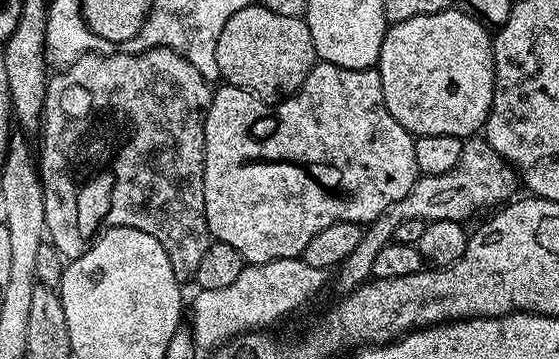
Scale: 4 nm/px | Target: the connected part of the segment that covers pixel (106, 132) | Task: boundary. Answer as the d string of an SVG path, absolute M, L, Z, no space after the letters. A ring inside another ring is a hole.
M149 47L128 53L132 55L120 54L124 53L80 55L49 78L42 120L44 140L40 143L40 151L38 147L38 172L46 205L46 235L52 246L58 249L58 253L64 256L65 260L71 261L83 257L92 244L111 227L138 229L142 233L150 233L150 237L154 237L154 241L158 241L158 245L166 249L166 257L170 257L170 269L174 269L176 279L191 280L210 242L204 208L204 118L208 106L212 104L214 87L209 80L202 77L202 73L198 73L194 65L190 65L184 55L172 51L169 47Z

